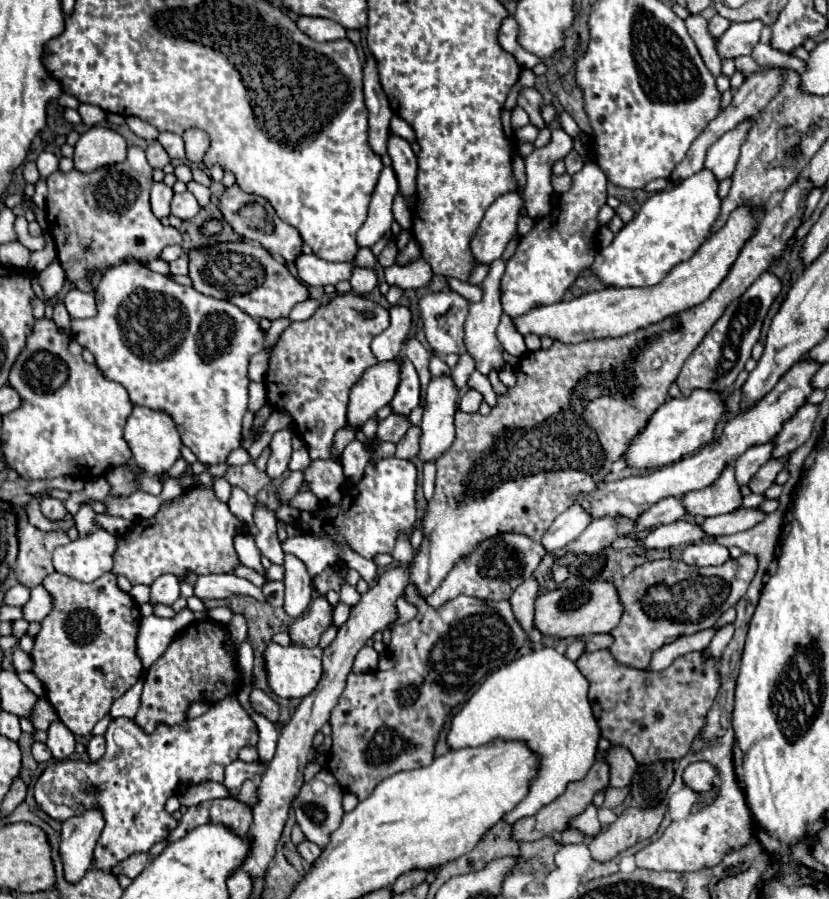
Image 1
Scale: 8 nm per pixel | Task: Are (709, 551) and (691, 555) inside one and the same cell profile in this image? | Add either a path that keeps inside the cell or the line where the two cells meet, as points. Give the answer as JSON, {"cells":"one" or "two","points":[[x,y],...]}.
{"cells":"one","points":[[700,554]]}

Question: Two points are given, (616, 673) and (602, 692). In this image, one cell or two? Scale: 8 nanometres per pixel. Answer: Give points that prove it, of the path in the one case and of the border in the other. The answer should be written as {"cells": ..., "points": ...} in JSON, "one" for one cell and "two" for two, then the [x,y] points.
{"cells":"one","points":[[609,681]]}

